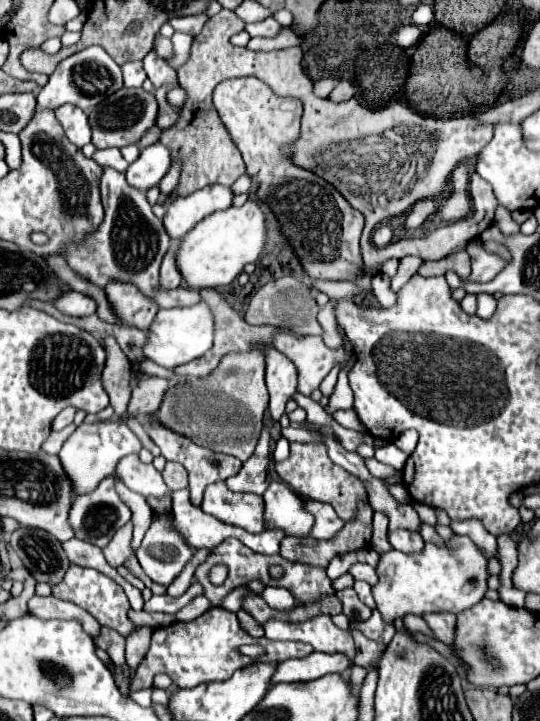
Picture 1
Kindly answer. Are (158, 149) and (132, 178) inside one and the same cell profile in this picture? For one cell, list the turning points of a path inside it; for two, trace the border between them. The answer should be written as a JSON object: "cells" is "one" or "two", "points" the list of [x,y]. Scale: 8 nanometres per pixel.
{"cells":"one","points":[[130,175]]}

